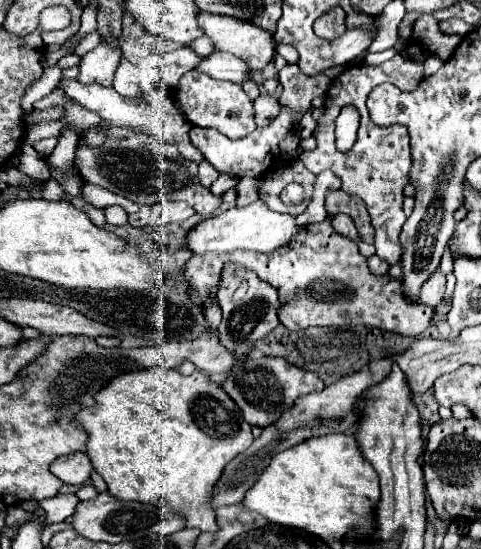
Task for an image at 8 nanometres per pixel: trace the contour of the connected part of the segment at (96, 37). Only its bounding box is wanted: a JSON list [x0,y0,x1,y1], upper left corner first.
[75,31,101,57]

